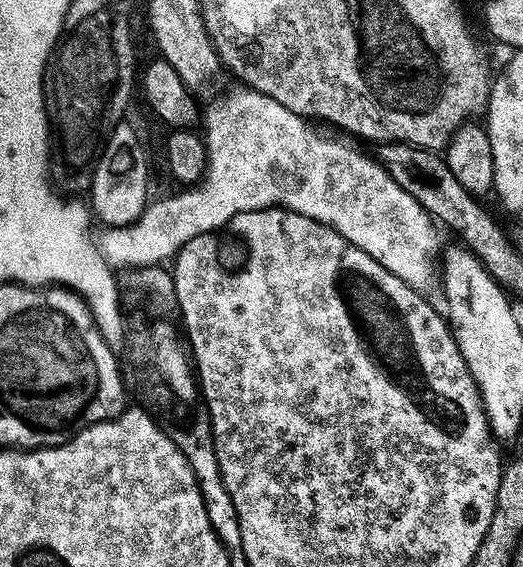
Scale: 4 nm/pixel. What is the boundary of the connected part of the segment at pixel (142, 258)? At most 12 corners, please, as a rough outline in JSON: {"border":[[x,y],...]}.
{"border":[[271,96],[209,107],[200,181],[99,250],[160,265],[272,207],[331,227],[412,290],[435,224],[382,168]]}

